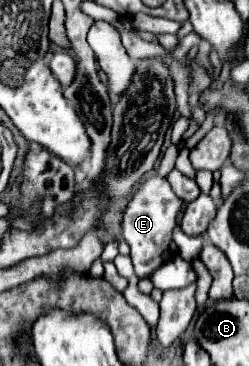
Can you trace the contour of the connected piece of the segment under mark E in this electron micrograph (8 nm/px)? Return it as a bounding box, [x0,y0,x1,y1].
[123,176,183,278]

